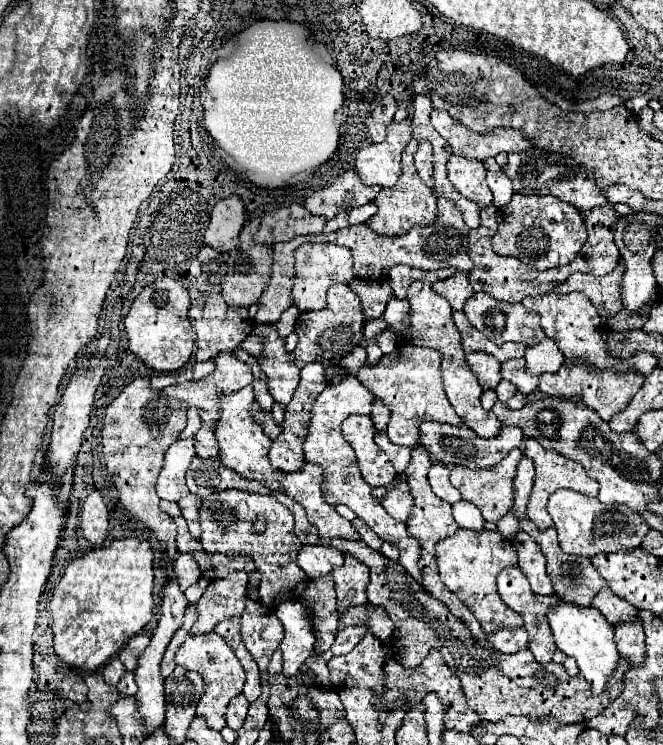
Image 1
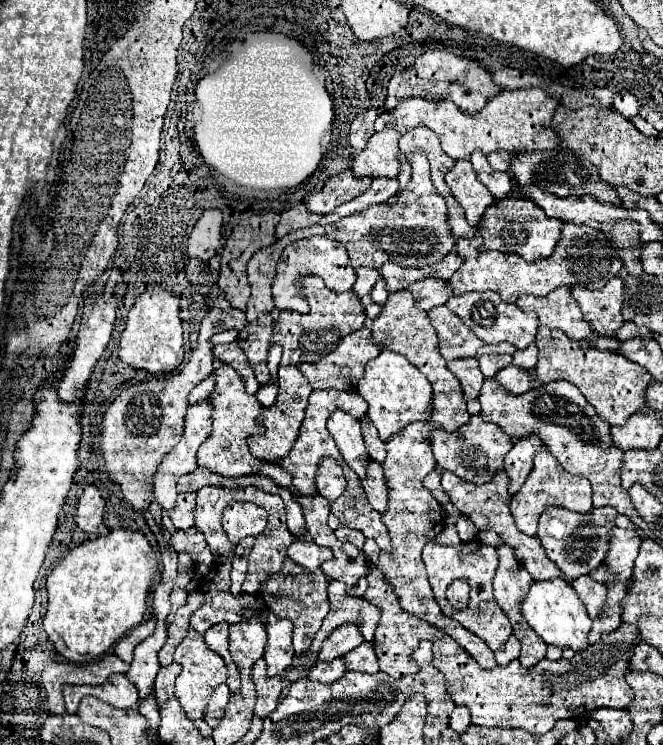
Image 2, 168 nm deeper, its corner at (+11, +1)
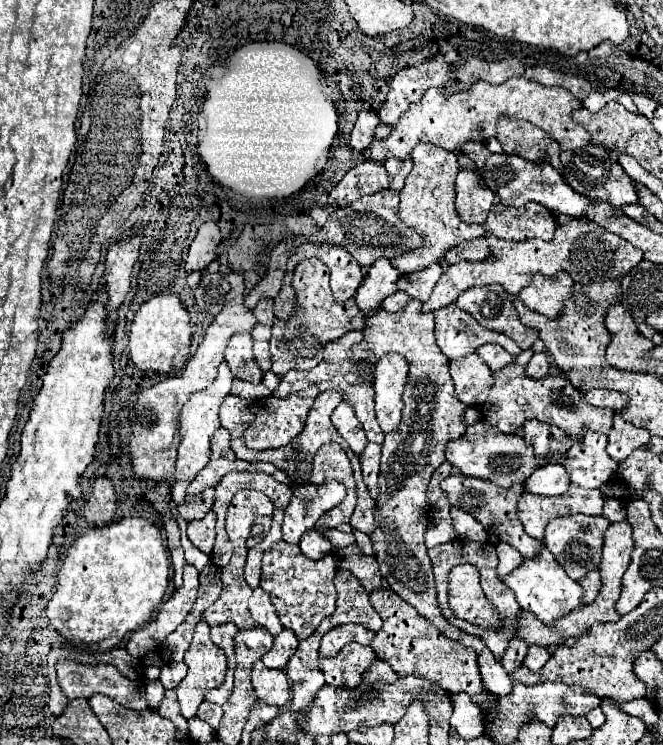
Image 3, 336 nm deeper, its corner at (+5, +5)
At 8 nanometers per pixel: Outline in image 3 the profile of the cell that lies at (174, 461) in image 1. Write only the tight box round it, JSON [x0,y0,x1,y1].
[172,363,234,505]

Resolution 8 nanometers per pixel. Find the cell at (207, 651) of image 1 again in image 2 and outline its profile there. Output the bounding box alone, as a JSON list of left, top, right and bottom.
[174,627,228,719]

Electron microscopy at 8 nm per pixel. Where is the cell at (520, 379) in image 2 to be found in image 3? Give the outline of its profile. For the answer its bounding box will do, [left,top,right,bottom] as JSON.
[526,353,550,379]

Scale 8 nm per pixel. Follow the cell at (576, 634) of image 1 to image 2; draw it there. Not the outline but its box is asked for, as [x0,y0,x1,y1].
[522,579,592,653]

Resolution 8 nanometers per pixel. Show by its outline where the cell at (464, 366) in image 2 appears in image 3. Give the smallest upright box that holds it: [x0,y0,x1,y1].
[450,353,494,407]

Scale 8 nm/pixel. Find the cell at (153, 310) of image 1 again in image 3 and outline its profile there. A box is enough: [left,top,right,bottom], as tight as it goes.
[130,295,190,373]

